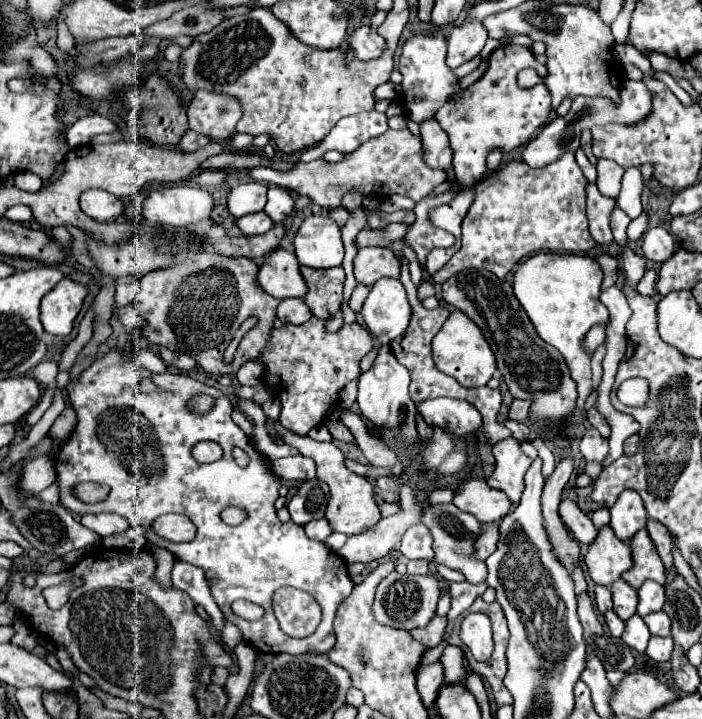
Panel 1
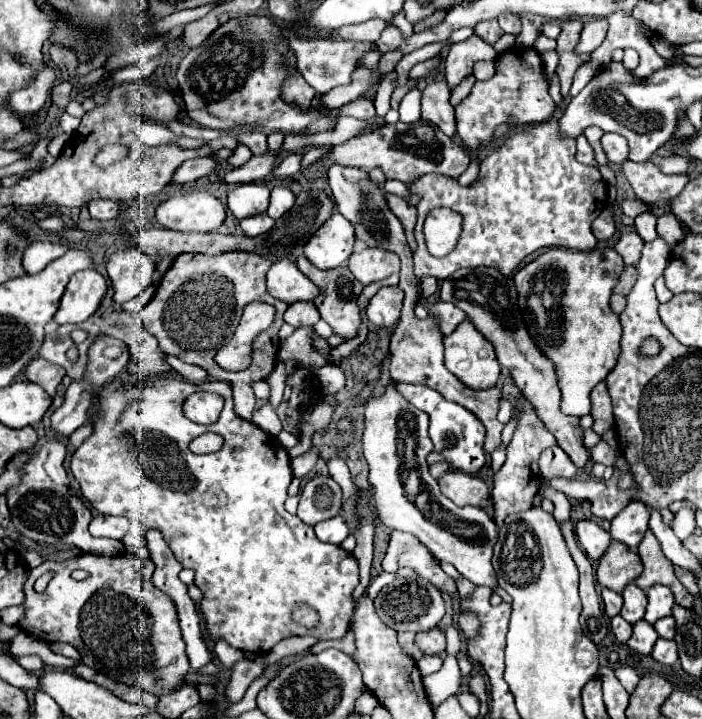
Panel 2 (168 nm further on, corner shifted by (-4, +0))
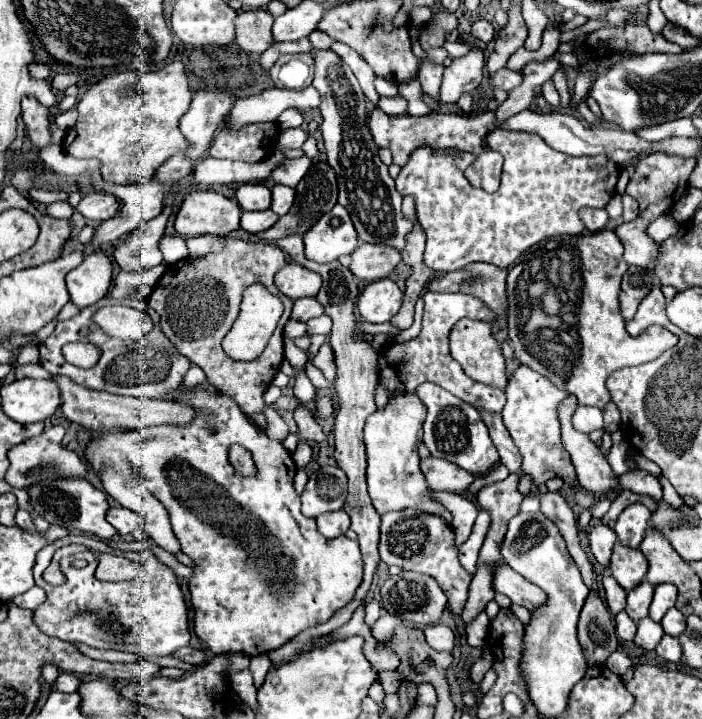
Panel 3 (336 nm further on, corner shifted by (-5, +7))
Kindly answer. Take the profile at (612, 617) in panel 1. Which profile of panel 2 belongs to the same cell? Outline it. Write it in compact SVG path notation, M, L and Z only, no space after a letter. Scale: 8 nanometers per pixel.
M617 615L617 617L611 619L611 629L613 629L613 633L615 633L619 643L627 643L627 639L631 637L631 629L633 627L621 615Z

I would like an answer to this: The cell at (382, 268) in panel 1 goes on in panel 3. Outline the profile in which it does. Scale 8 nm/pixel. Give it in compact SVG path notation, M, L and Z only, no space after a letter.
M362 244L352 252L350 270L358 280L380 280L386 278L396 264L402 260L400 252L386 244Z

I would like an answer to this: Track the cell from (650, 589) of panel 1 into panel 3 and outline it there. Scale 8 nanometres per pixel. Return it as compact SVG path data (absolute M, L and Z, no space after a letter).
M658 584L654 588L654 600L650 604L650 618L660 622L662 616L674 606L676 602L676 588L672 584Z

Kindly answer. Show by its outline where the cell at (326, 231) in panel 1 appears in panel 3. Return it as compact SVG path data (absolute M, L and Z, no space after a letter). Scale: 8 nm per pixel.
M336 204L332 212L324 214L306 234L304 234L306 258L314 262L334 262L340 256L356 250L356 230L346 208Z

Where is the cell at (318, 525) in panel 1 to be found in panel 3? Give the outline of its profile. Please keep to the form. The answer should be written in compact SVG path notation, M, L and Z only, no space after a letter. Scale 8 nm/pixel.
M336 510L330 514L320 514L316 518L318 522L318 532L324 534L326 538L336 538L340 534L346 534L346 530L350 528L350 518L344 510Z

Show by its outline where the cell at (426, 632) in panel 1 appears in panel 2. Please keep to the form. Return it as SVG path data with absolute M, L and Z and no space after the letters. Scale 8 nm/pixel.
M437 627L425 633L417 633L415 645L421 649L423 655L439 655L445 651L445 635Z

